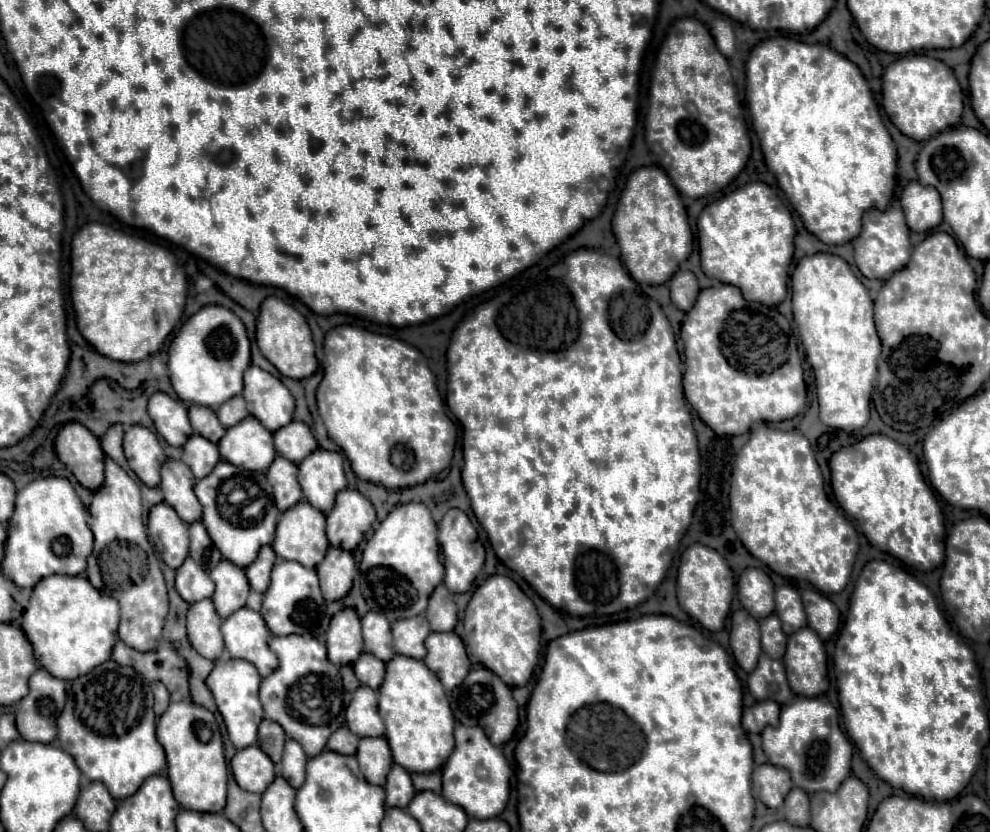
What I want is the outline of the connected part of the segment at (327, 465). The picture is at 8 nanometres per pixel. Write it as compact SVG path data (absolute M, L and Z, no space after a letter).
M324 449L314 451L314 455L308 455L300 465L300 487L304 497L308 499L308 503L312 507L318 507L322 513L330 513L336 501L336 493L346 489L346 477L344 477L344 469L342 469L342 457L338 453L330 453Z

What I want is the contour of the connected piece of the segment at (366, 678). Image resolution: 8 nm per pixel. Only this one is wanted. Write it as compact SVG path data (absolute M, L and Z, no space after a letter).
M362 653L360 659L354 663L356 677L360 679L362 685L368 685L370 689L378 689L382 685L384 669L386 669L386 665L370 653Z

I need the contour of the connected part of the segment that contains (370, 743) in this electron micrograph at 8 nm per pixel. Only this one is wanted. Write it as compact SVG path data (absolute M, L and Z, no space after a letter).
M362 737L358 745L360 773L370 785L384 785L386 775L392 767L392 753L384 737Z

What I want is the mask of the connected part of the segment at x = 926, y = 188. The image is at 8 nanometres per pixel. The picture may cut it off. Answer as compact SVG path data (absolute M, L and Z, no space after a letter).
M910 181L900 195L900 203L912 231L930 231L942 223L940 193L930 185Z

